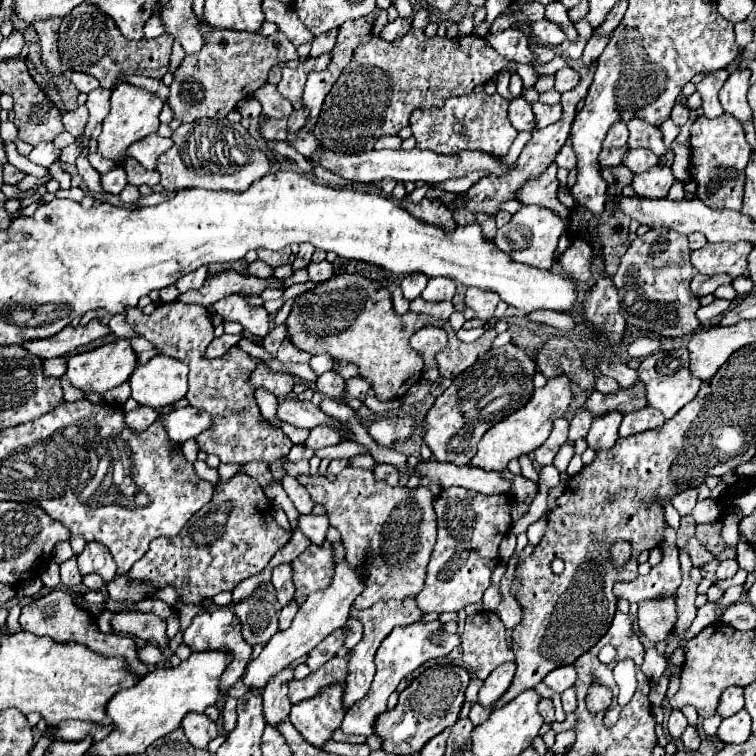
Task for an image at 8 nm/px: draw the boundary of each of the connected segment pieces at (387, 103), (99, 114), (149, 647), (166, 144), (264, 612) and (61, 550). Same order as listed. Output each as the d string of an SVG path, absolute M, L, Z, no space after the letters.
M411 29L405 37L385 41L381 37L373 37L367 43L361 43L353 51L351 63L343 69L339 79L335 81L333 89L325 97L323 109L319 113L319 119L315 123L313 135L319 141L321 147L339 151L339 153L357 153L365 149L373 149L375 141L381 135L397 135L401 127L409 123L409 117L419 107L441 107L445 99L453 95L465 95L471 93L479 83L491 81L493 75L497 75L501 69L509 67L511 73L515 73L517 63L511 63L507 59L501 59L493 47L487 45L483 37L467 35L467 37L427 37L423 29Z
M103 87L89 93L89 99L87 99L89 123L85 127L85 137L83 137L85 145L89 143L89 137L91 137L91 131L95 129L95 125L99 125L107 117L107 113L109 113L109 97L111 97L111 91L103 89Z
M147 643L142 648L139 648L137 656L145 665L154 665L163 660L161 651L150 643Z
M157 133L133 143L127 151L129 157L137 159L143 167L147 169L155 169L155 163L159 159L159 155L163 155L165 151L169 151L169 147L173 147L173 141L171 139L165 139L165 137L159 137Z
M249 597L233 607L233 613L241 621L243 639L249 645L267 645L277 633L277 611L273 603L257 597Z
M63 541L63 543L59 543L59 545L55 547L53 559L55 559L57 563L63 563L63 561L67 561L69 557L73 557L73 549L71 549L69 541Z

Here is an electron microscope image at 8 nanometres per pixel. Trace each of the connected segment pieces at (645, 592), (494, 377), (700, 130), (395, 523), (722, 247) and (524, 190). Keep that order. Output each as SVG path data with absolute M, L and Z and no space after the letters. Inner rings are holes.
M661 543L659 549L663 551L663 561L655 565L645 577L637 577L629 583L615 583L613 591L617 597L627 599L629 603L639 603L645 599L657 599L669 593L675 593L681 585L679 573L679 547Z
M507 343L503 347L489 349L477 359L477 363L473 363L473 367L457 375L451 387L441 397L437 397L423 421L423 443L429 445L435 459L459 467L469 465L469 459L473 459L477 453L477 443L485 431L515 413L531 399L535 371L535 361L527 357L523 349Z
M721 115L717 119L697 117L691 125L691 161L689 173L697 183L697 197L713 209L741 209L743 185L745 185L745 167L751 157L751 147L745 141L745 131L733 115Z
M357 467L343 469L335 481L313 475L297 475L297 481L307 487L315 503L327 507L331 525L341 533L347 551L345 559L353 567L361 567L367 553L373 557L365 591L353 603L355 609L367 609L377 601L387 599L417 597L417 593L423 589L427 563L437 535L433 515L435 495L429 487L391 487L385 481L375 479L373 471Z
M707 243L705 247L691 251L691 263L701 275L727 273L732 279L743 275L747 269L747 255L751 253L749 243Z
M551 163L545 173L541 173L537 179L529 179L529 183L525 183L525 187L521 187L521 191L517 191L515 199L521 201L521 205L543 205L547 209L553 209L561 215L561 219L567 221L569 217L569 209L565 205L561 205L557 201L557 165Z

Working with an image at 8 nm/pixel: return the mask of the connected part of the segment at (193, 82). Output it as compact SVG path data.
M201 23L201 29L205 31L207 45L195 55L185 55L183 63L173 75L171 95L167 99L181 123L193 123L195 119L203 117L225 119L241 99L249 97L267 81L267 73L273 65L299 59L293 43L279 31L269 37L261 37L247 31L213 29L207 23Z

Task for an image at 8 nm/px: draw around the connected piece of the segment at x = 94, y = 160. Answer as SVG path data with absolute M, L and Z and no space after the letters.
M91 153L91 155L89 155L89 163L91 163L99 173L107 173L107 171L111 171L113 167L117 167L115 163L111 163L109 159L101 157L99 153Z

